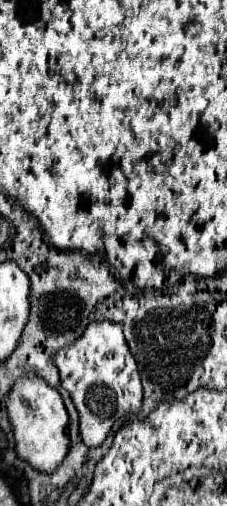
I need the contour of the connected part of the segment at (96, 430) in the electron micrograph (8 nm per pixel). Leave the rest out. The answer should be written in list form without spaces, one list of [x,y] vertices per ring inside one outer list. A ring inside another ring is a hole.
[[[91,323],[83,337],[55,355],[61,385],[69,391],[79,411],[79,431],[87,447],[101,447],[113,425],[129,415],[137,415],[143,403],[143,387],[137,363],[127,347],[119,323]]]

